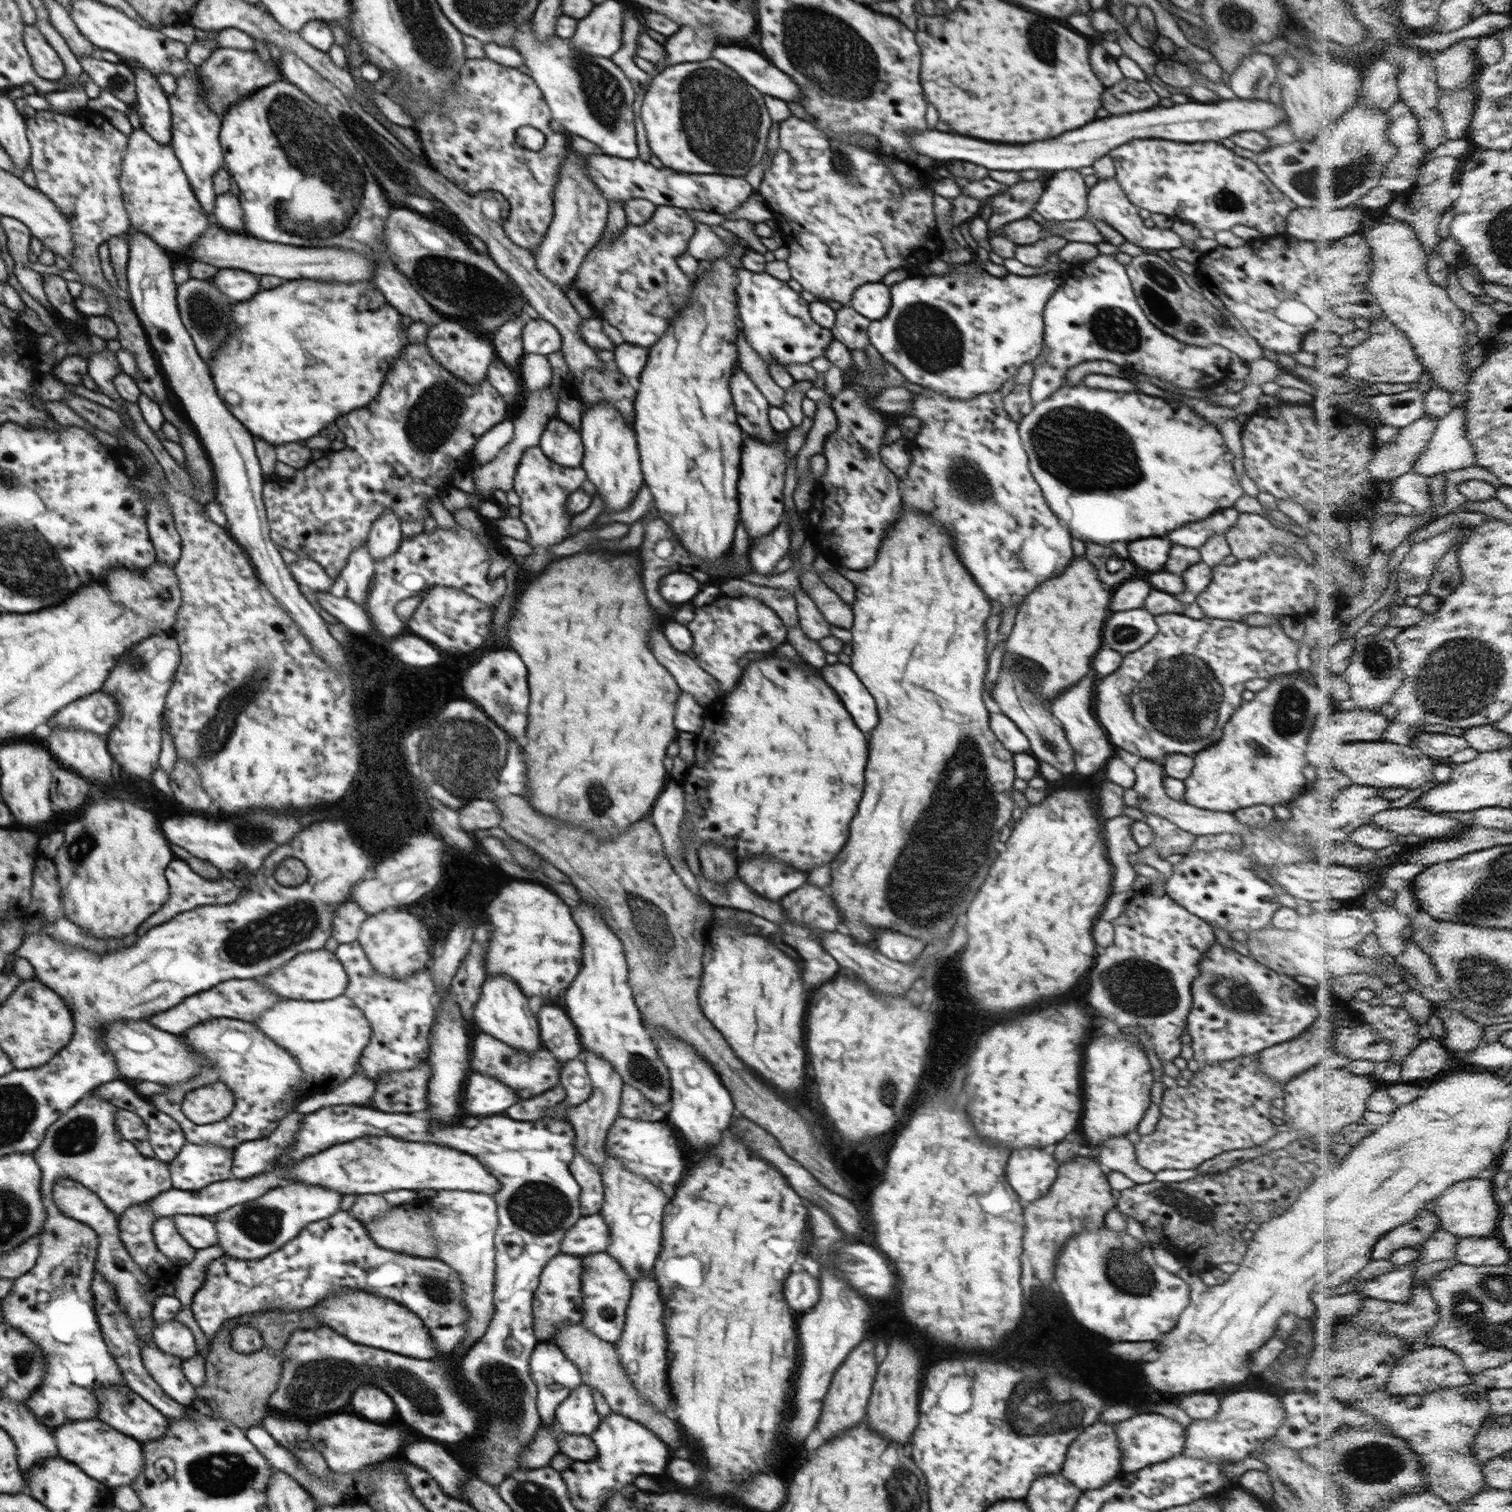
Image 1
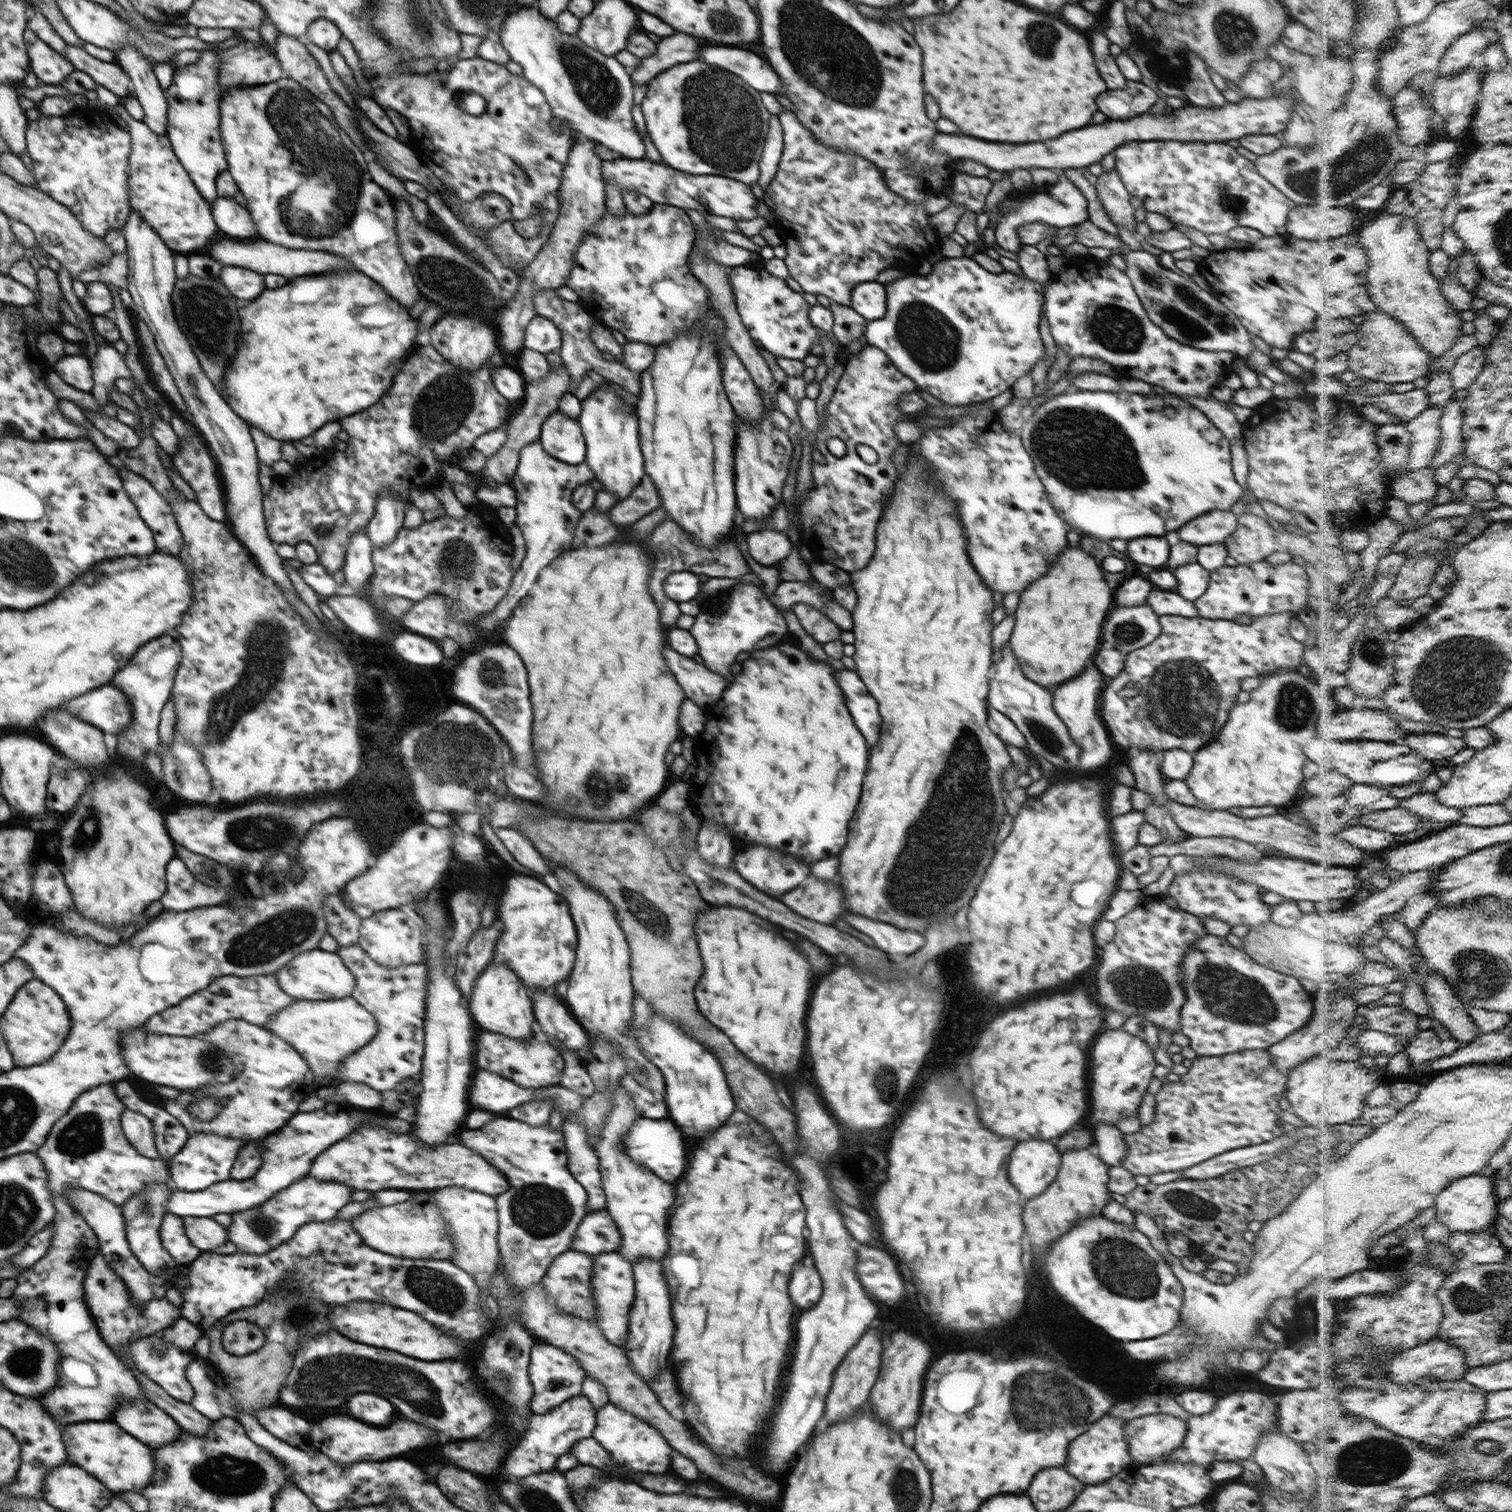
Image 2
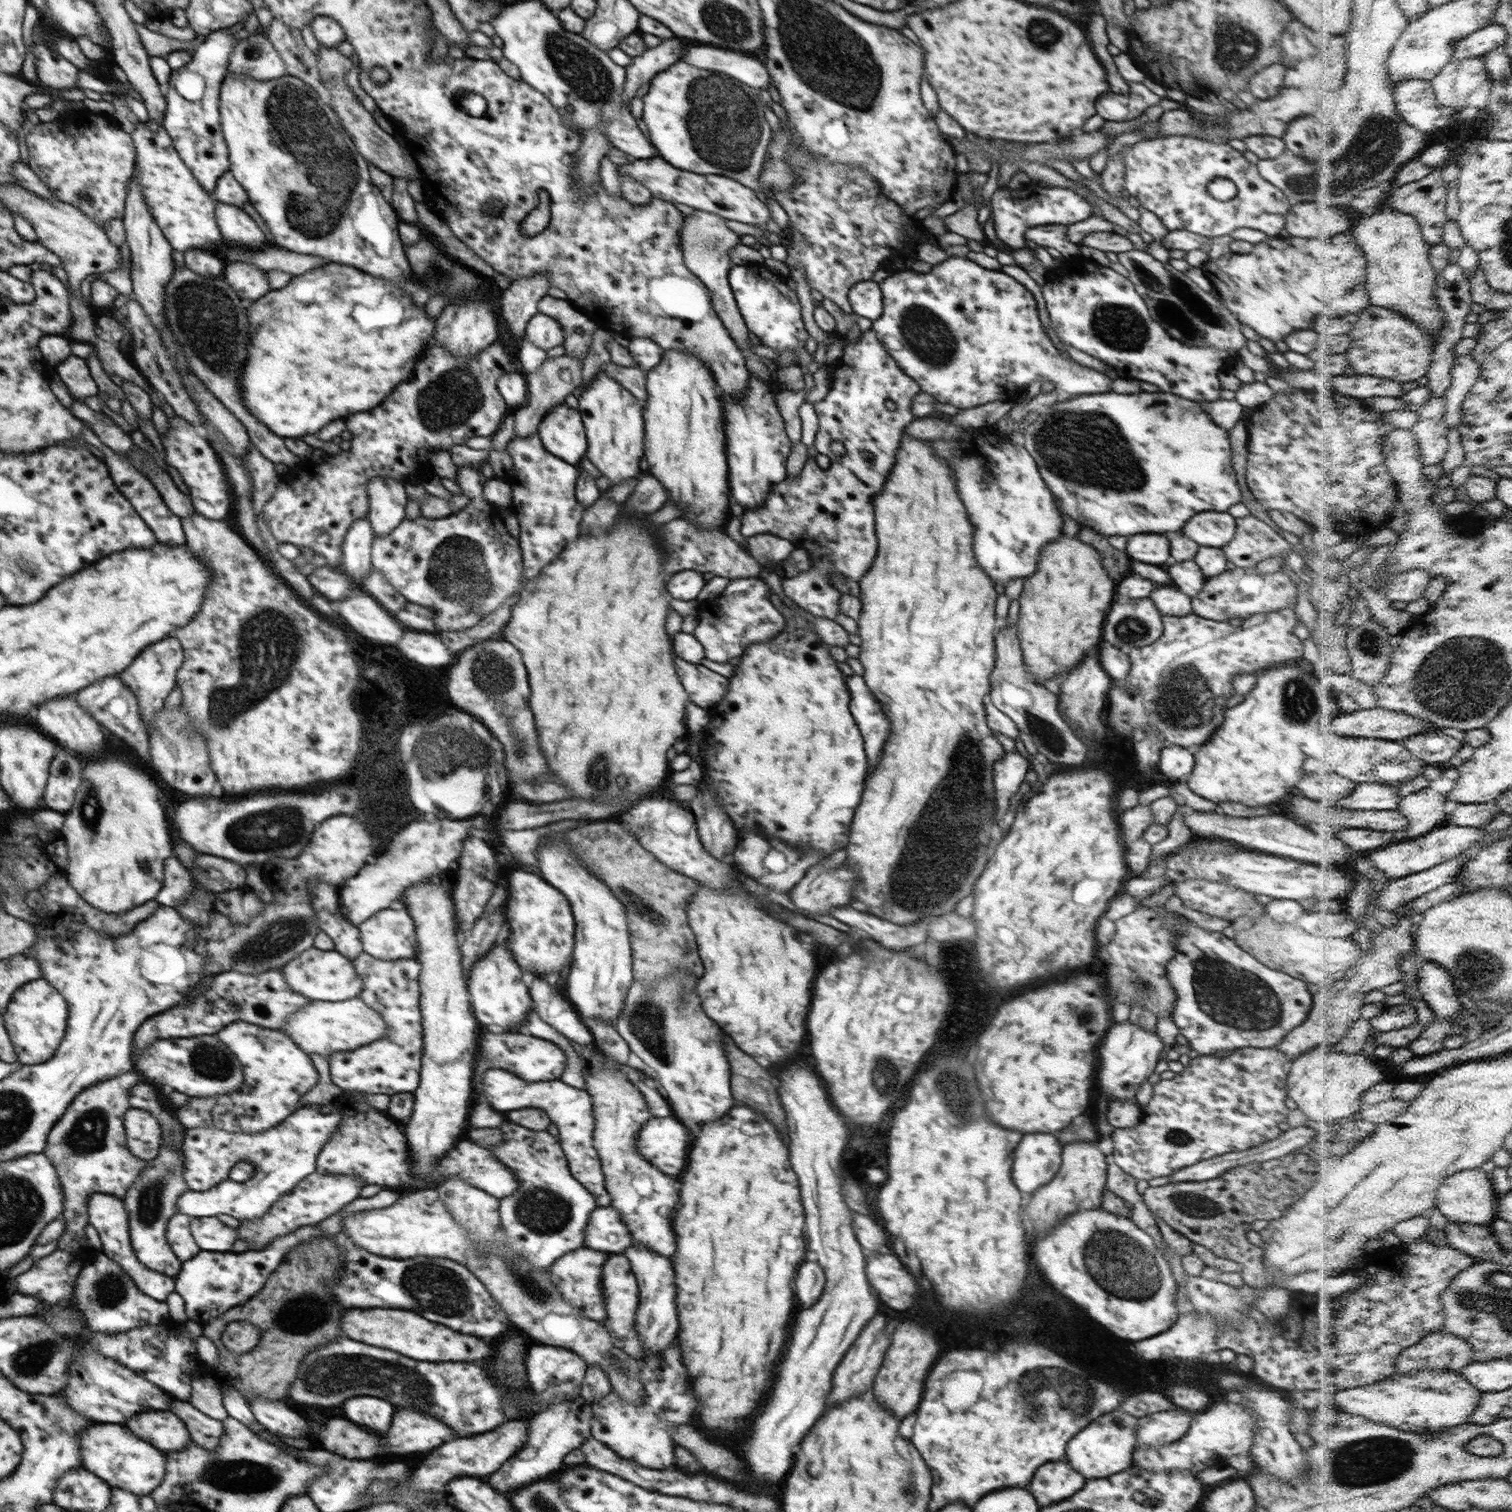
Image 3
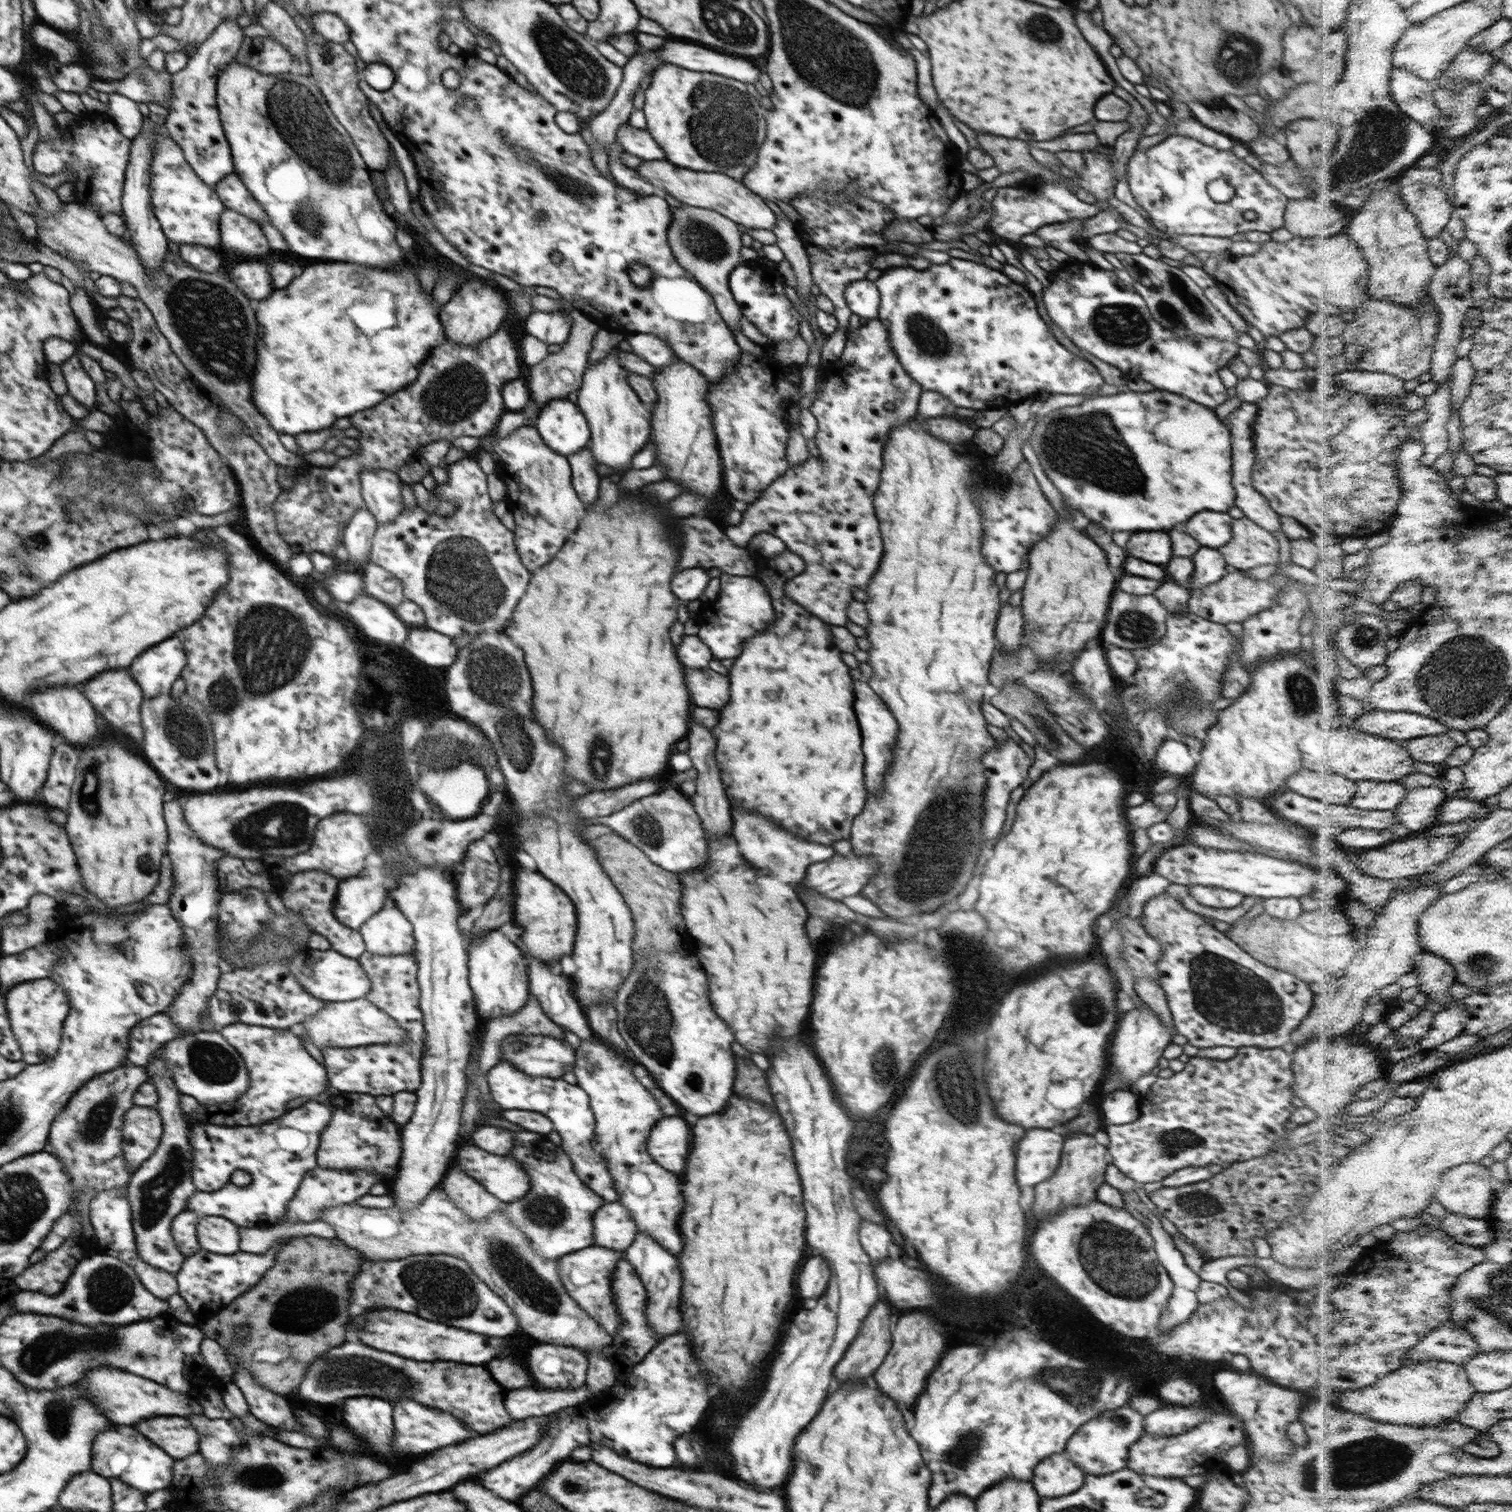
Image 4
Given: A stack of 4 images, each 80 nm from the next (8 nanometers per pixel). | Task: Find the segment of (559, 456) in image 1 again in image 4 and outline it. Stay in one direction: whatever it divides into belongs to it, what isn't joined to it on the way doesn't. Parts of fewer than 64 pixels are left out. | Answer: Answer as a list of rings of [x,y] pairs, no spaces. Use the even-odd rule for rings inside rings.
[[[567,398],[546,402],[534,427],[542,440],[562,456],[576,454],[590,442],[590,427],[584,413]]]

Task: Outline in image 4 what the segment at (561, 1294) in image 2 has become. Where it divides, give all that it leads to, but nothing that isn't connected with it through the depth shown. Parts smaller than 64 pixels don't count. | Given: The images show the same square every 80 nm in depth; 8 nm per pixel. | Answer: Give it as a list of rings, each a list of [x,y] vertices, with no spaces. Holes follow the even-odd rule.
[[[594,1244],[591,1247],[565,1254],[556,1260],[558,1276],[566,1292],[582,1310],[598,1322],[598,1325],[603,1326],[610,1336],[616,1336],[616,1332],[622,1325],[622,1319],[616,1311],[616,1305],[613,1304],[611,1289],[612,1271],[617,1262],[622,1259],[626,1259],[624,1250],[610,1250]]]

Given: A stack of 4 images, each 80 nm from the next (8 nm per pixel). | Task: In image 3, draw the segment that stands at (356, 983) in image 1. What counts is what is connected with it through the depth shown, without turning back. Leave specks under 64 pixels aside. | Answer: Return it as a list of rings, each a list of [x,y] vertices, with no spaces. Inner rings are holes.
[[[359,952],[351,962],[362,979],[361,999],[382,1015],[388,1030],[377,1041],[354,1050],[337,1052],[328,1060],[332,1082],[344,1091],[370,1094],[413,1093],[419,1085],[423,1055],[423,1026],[420,1010],[420,964],[416,958],[380,960]]]

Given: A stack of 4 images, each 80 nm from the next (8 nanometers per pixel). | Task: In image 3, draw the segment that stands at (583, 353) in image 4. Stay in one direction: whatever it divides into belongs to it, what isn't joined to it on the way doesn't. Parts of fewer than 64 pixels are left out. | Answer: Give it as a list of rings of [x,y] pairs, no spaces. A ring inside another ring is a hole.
[[[563,355],[558,358],[546,358],[546,361],[536,373],[525,375],[527,401],[523,408],[512,413],[514,416],[514,433],[511,440],[537,434],[539,424],[546,416],[546,413],[550,412],[554,407],[564,404],[566,396],[572,394],[578,386],[581,386],[583,380],[582,369],[583,362],[580,359],[572,359]]]

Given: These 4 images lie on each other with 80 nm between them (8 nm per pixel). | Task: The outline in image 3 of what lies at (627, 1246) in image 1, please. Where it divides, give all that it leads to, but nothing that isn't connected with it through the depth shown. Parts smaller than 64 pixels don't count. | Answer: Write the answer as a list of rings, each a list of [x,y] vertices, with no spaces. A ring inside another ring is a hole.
[[[591,1045],[590,1053],[582,1053],[583,1075],[593,1102],[595,1129],[593,1147],[601,1160],[606,1190],[611,1206],[617,1209],[633,1244],[641,1244],[658,1255],[670,1256],[676,1250],[672,1219],[678,1206],[678,1188],[674,1177],[660,1172],[637,1151],[637,1136],[642,1125],[652,1117],[642,1093],[627,1078],[626,1067],[605,1066],[604,1058]],[[629,1172],[631,1178],[622,1178]]]

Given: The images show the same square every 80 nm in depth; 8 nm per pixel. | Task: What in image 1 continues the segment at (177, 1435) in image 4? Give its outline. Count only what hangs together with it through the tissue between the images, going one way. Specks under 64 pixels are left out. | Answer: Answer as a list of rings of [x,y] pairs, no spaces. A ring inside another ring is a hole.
[[[100,1385],[95,1388],[95,1392],[99,1404],[97,1418],[113,1426],[114,1430],[119,1430],[122,1434],[134,1438],[136,1441],[142,1440],[141,1443],[158,1442],[162,1435],[165,1435],[169,1419],[131,1388],[126,1385]]]

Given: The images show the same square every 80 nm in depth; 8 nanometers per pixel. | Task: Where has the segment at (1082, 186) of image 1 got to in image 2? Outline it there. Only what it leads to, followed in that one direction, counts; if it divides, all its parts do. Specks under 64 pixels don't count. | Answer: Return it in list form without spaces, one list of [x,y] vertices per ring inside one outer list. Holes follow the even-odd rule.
[[[1064,171],[1058,177],[1057,182],[1053,182],[1047,187],[1048,192],[1038,188],[1036,194],[1029,194],[1027,191],[1014,191],[1010,195],[1016,195],[1019,198],[1017,202],[1007,202],[1007,197],[999,202],[998,207],[1003,208],[1003,216],[995,228],[995,242],[1000,248],[1009,250],[1011,253],[1017,253],[1024,246],[1020,244],[1017,233],[1017,228],[1023,224],[1044,223],[1059,229],[1072,227],[1088,219],[1088,201],[1073,182],[1067,178]]]

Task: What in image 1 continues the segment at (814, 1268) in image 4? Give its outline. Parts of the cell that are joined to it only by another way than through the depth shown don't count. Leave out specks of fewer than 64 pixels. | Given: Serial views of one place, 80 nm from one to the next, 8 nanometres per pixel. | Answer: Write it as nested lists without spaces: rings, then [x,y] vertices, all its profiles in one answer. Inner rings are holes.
[[[802,1270],[786,1278],[783,1292],[791,1310],[806,1312],[808,1308],[811,1310],[818,1303],[821,1288],[818,1280],[806,1270]]]

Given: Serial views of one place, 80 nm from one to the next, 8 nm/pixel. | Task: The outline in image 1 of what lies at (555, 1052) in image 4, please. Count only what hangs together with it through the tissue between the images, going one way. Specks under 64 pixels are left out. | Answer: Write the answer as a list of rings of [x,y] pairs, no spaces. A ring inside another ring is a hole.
[[[478,1033],[469,1048],[469,1068],[471,1073],[485,1074],[508,1084],[522,1100],[534,1099],[550,1090],[560,1080],[560,1064],[548,1048],[541,1047],[536,1052],[519,1052],[505,1042],[486,1033]]]

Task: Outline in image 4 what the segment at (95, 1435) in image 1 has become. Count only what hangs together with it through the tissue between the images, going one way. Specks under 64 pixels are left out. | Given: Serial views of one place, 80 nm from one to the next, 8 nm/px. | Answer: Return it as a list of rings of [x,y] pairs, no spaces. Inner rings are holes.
[[[110,1426],[101,1430],[92,1444],[91,1471],[107,1479],[115,1478],[142,1492],[149,1494],[165,1489],[173,1477],[175,1459],[154,1446],[132,1426]]]

